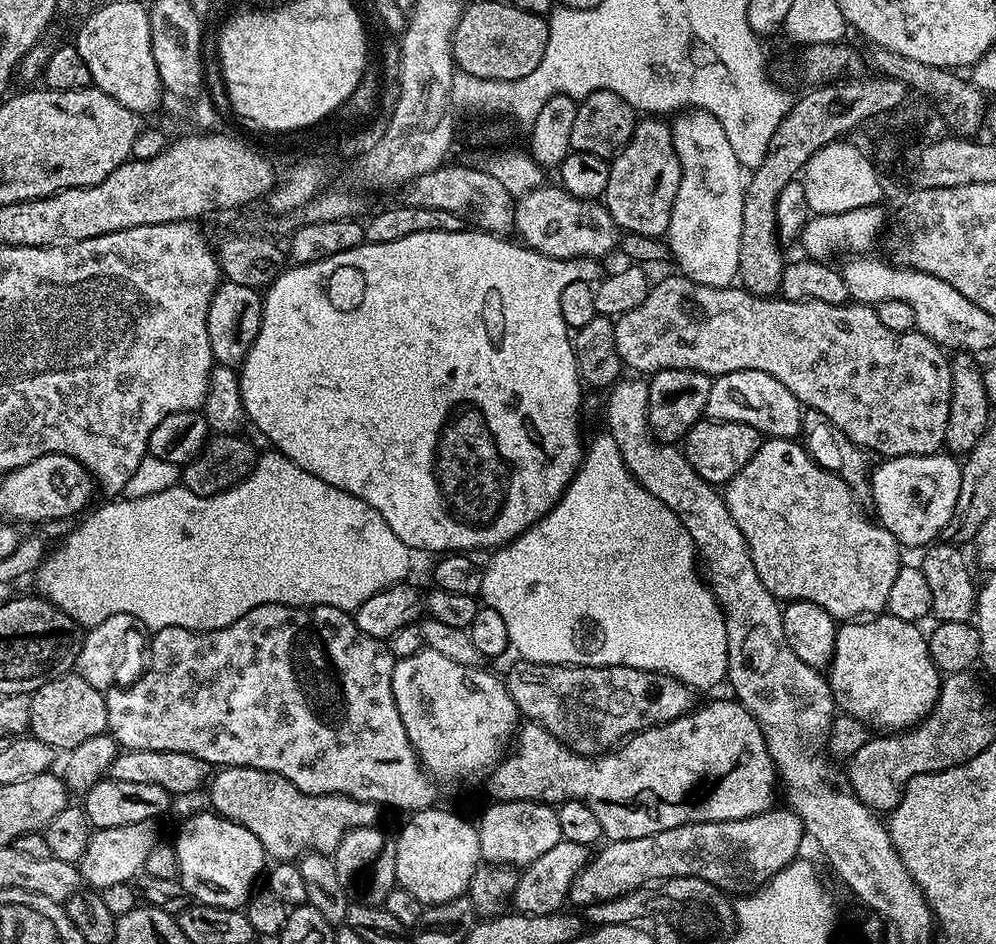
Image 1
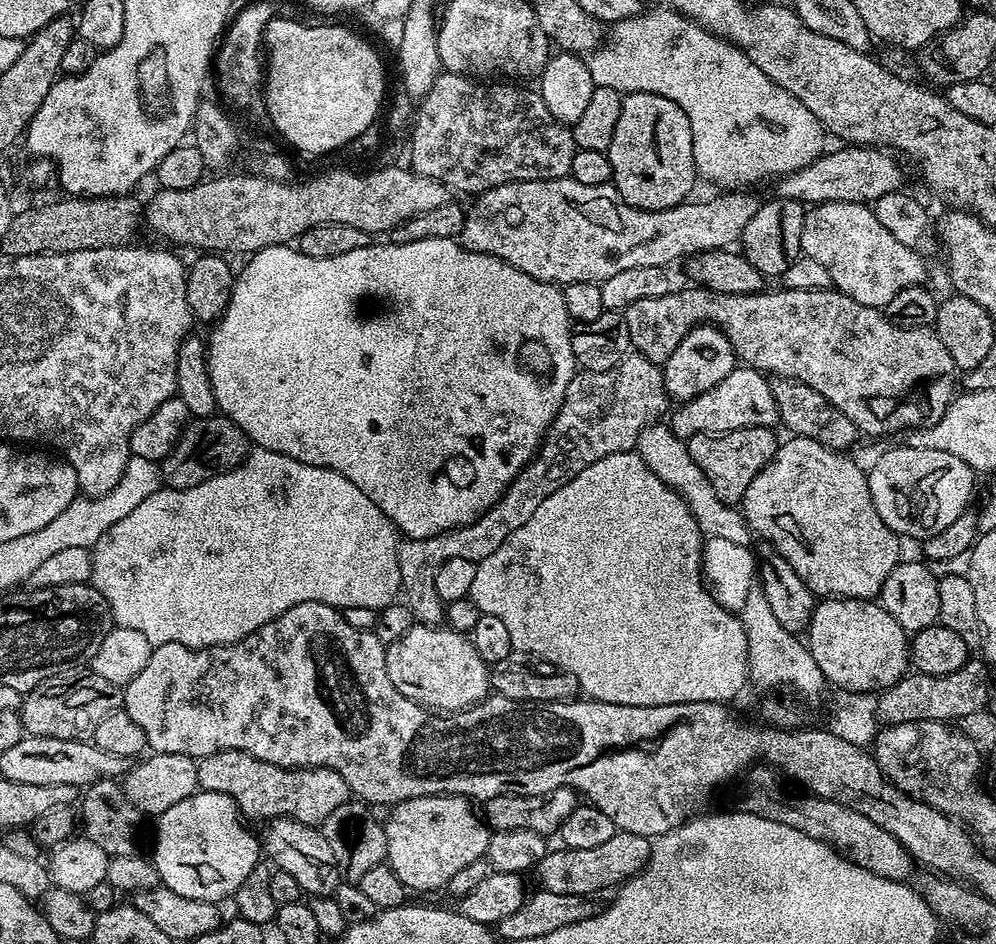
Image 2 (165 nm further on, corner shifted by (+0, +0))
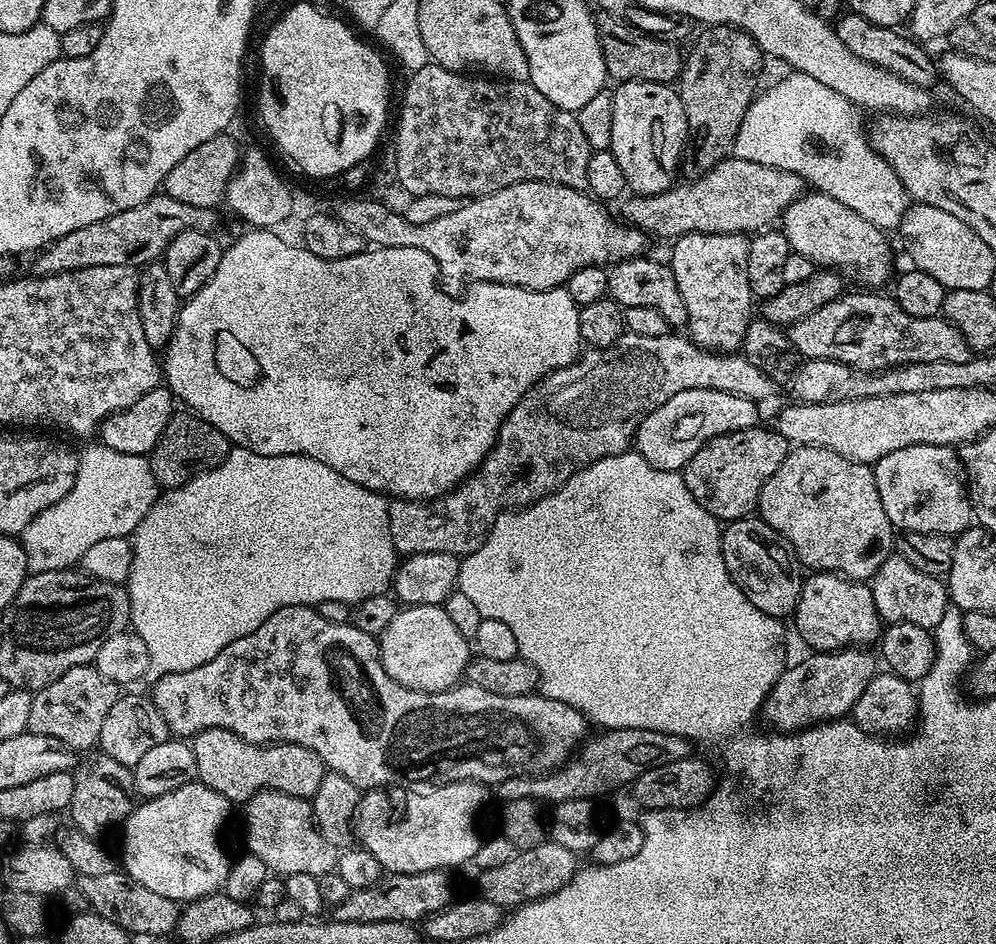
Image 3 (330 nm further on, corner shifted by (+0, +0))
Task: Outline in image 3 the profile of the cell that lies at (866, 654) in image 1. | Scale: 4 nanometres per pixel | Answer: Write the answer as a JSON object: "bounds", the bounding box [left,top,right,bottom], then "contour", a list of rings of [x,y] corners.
{"bounds":[795,571,882,652],"contour":[[[813,571],[805,579],[796,603],[795,620],[801,638],[809,644],[812,652],[836,652],[839,648],[872,646],[882,635],[882,621],[874,606],[874,594],[871,587],[863,580],[849,580],[847,576],[834,572]]]}

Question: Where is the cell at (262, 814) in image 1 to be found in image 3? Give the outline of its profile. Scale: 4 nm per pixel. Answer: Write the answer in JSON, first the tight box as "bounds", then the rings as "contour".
{"bounds":[191,728,326,802],"contour":[[[211,728],[191,737],[199,783],[218,790],[229,802],[247,802],[256,792],[273,788],[282,794],[310,798],[318,790],[326,771],[322,758],[297,744],[255,744],[238,738],[230,730]]]}

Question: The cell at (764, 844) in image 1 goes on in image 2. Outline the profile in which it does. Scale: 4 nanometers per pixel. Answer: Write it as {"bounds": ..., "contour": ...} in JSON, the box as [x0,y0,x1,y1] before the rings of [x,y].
{"bounds":[534,830,652,898],"contour":[[[619,830],[614,834],[614,838],[609,838],[604,845],[591,848],[591,850],[574,850],[563,846],[557,849],[557,852],[555,850],[545,852],[534,869],[535,875],[540,875],[539,887],[543,891],[554,894],[589,898],[595,897],[597,895],[595,892],[600,892],[603,888],[615,889],[631,880],[637,872],[648,865],[652,855],[649,837]]]}

